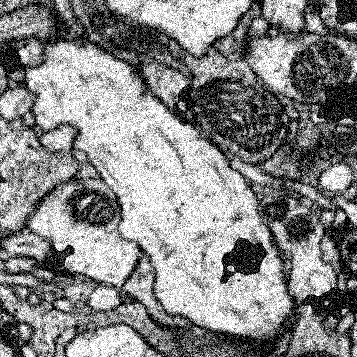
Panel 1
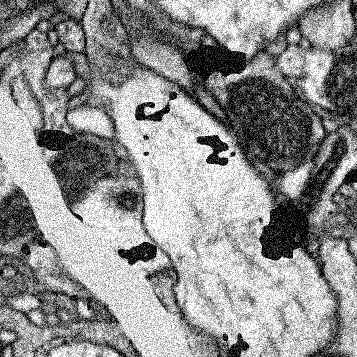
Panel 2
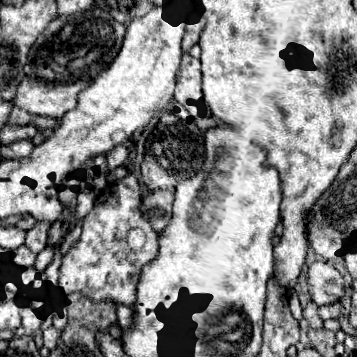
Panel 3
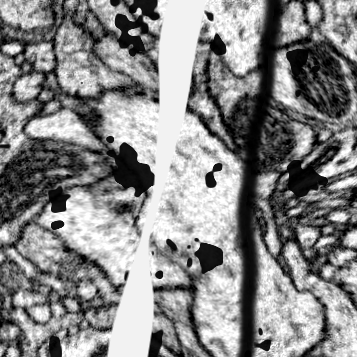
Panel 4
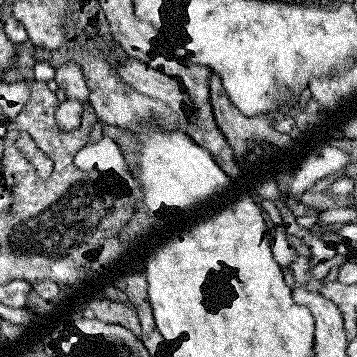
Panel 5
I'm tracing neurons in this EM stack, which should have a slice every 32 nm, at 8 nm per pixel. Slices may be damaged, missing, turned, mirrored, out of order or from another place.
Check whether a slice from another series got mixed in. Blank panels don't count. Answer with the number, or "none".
3

